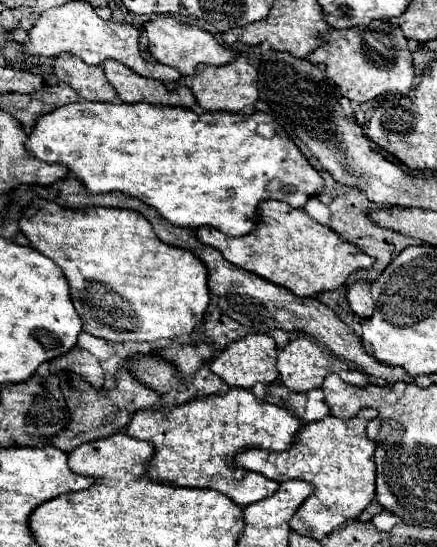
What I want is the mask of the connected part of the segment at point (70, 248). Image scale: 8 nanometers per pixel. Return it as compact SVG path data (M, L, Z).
M54 202L28 206L20 218L20 230L30 240L32 248L54 260L70 282L72 302L82 318L88 334L110 342L156 342L174 336L192 334L202 320L208 304L208 274L204 264L180 248L172 248L154 234L150 222L132 210L64 210Z

